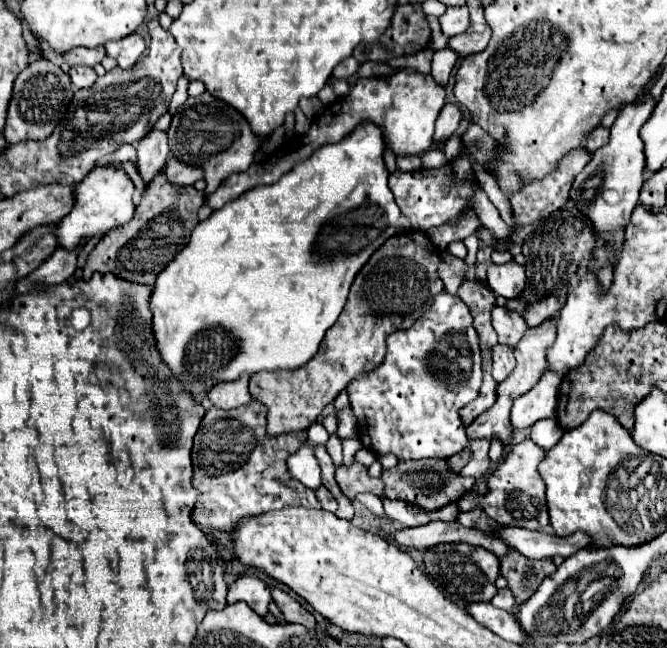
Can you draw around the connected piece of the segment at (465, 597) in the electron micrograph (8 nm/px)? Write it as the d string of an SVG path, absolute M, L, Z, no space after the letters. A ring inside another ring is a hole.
M441 543L423 553L423 563L431 583L443 589L443 595L447 595L455 603L487 603L497 593L495 579L499 577L499 559L483 547L475 547L469 543Z

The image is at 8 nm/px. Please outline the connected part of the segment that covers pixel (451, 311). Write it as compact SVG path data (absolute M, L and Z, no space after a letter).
M441 291L433 305L407 331L387 337L387 353L381 365L369 375L355 379L349 389L349 403L357 417L357 433L371 453L397 455L399 461L425 457L451 457L469 447L472 458L461 471L477 481L488 471L490 441L471 440L459 419L463 405L471 403L481 387L481 349L473 329L469 307L457 297Z

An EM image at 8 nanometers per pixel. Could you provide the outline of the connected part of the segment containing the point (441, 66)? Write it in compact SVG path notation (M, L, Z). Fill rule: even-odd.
M441 49L441 51L435 51L433 55L433 77L439 81L439 83L447 83L449 75L451 75L451 69L455 67L459 55L457 53L451 53L451 49Z

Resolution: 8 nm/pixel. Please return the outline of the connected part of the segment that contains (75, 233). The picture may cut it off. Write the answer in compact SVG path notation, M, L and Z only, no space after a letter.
M97 165L81 183L75 185L75 205L73 211L57 223L59 247L77 247L81 239L91 239L95 233L109 233L115 225L129 223L135 215L133 203L133 181L129 175L113 165Z

